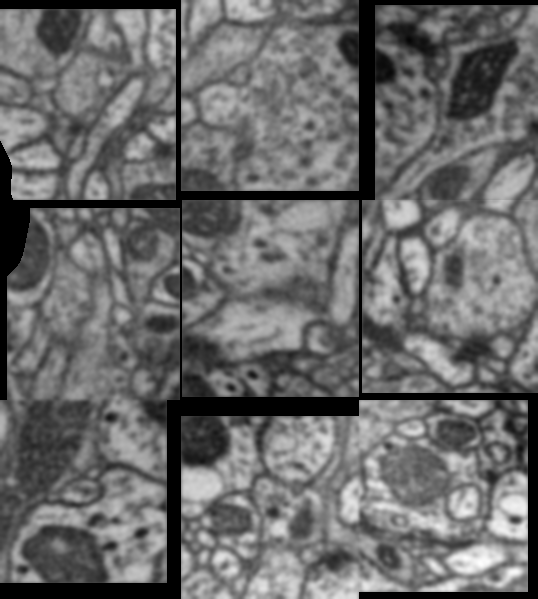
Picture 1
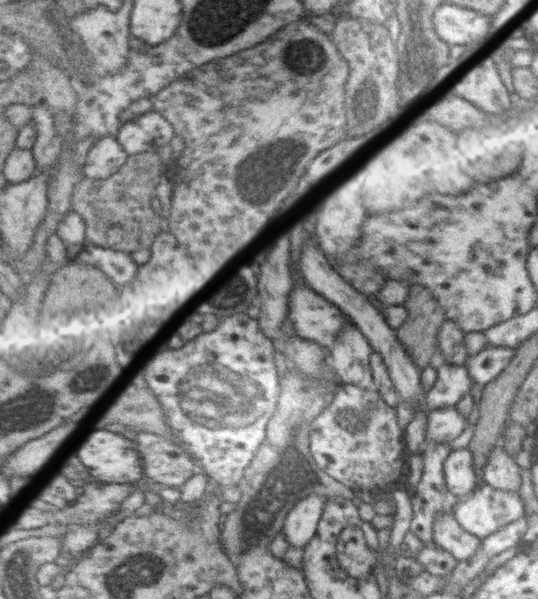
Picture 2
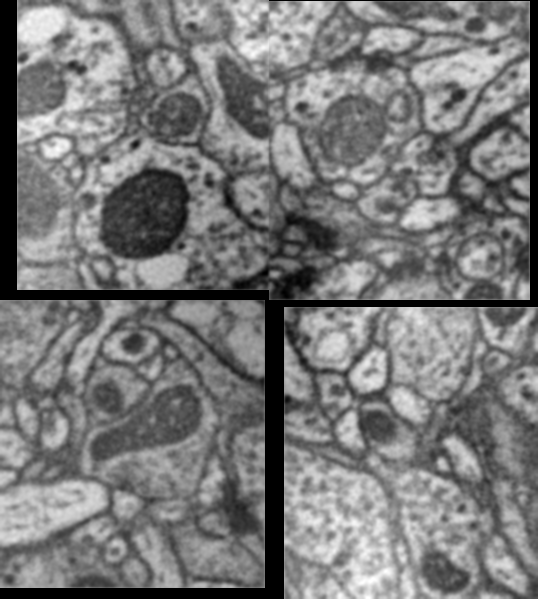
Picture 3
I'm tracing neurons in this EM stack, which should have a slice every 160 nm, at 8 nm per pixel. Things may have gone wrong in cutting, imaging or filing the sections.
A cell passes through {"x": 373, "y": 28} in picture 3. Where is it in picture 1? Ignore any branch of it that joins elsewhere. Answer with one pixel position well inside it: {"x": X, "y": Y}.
{"x": 478, "y": 557}

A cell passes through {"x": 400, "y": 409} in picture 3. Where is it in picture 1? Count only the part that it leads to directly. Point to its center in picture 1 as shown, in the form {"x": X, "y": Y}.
{"x": 440, "y": 229}

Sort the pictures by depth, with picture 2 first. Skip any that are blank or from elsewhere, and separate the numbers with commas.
2, 1, 3

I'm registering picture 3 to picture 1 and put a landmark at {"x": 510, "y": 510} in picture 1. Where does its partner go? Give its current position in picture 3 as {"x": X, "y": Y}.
{"x": 449, "y": 91}

